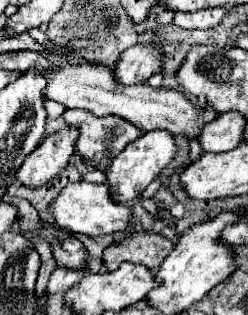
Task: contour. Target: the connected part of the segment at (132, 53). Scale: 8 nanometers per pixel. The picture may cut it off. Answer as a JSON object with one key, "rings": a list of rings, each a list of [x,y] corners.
{"rings":[[[163,43],[133,45],[121,53],[115,65],[115,79],[121,85],[137,85],[147,81],[153,73],[161,71]]]}

